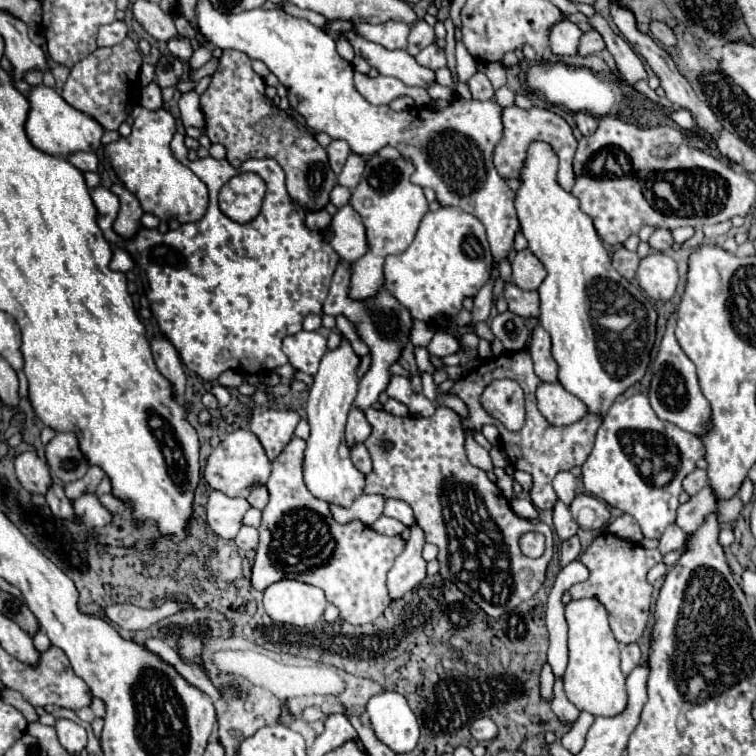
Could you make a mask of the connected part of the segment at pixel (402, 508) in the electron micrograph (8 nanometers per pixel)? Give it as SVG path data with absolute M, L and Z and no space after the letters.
M387 499L383 513L385 513L387 517L399 519L399 521L405 523L407 527L411 527L411 525L415 523L415 517L413 517L411 507L409 507L405 501L399 501L399 499Z

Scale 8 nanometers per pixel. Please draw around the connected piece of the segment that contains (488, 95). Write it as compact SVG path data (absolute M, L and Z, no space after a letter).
M477 71L477 73L467 81L467 85L469 85L469 91L471 91L473 99L477 99L477 101L487 101L487 99L493 99L493 95L495 95L489 79L487 79L485 73L481 73L481 71Z

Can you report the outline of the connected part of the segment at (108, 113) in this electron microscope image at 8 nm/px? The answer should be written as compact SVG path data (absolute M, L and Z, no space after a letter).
M125 37L123 43L113 47L99 47L85 59L73 65L61 97L75 109L91 115L95 121L99 121L105 129L115 131L129 115L129 95L131 95L131 109L135 103L139 105L139 67L141 67L141 53L137 45Z

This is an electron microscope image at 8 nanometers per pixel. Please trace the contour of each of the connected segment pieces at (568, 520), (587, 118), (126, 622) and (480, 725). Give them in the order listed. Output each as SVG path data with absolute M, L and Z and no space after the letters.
M557 501L553 507L553 523L555 523L555 531L561 541L571 539L579 531L577 521L571 517L571 511L561 501Z
M575 113L575 123L579 127L579 131L587 137L595 131L595 125L597 125L597 117L589 115L589 113Z
M167 599L163 601L159 607L153 609L141 609L129 603L121 603L121 605L109 605L105 609L105 615L111 623L119 625L125 631L137 631L137 629L149 629L151 625L155 625L157 621L175 615L179 611L187 611L187 609L195 609L191 603L187 601L177 601L177 599Z
M485 717L477 719L471 725L471 735L477 737L477 741L489 741L489 739L493 739L497 735L497 725L493 721L487 721Z

